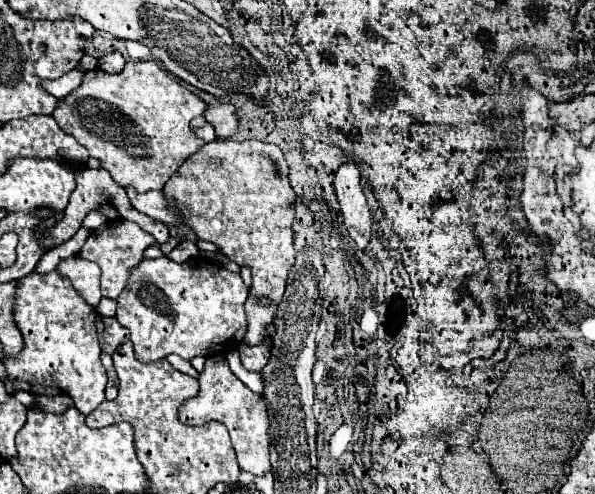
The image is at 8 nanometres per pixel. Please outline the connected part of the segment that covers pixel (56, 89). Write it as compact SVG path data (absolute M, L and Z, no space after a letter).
M75 68L67 72L65 76L61 76L59 80L43 80L41 86L53 94L57 100L63 100L67 94L71 94L71 90L75 90L81 84L84 73Z

